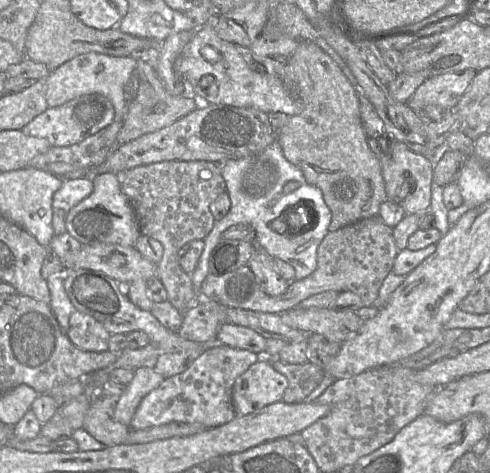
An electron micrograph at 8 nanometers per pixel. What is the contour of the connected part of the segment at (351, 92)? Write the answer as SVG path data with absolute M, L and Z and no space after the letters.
M286 35L275 40L260 36L249 47L253 60L268 73L276 76L294 102L300 105L300 113L286 115L269 113L269 120L276 131L286 159L301 169L308 183L318 187L331 211L329 232L357 221L378 216L380 205L387 199L380 160L371 150L361 116L357 88L344 74L342 68L315 42L298 40Z

